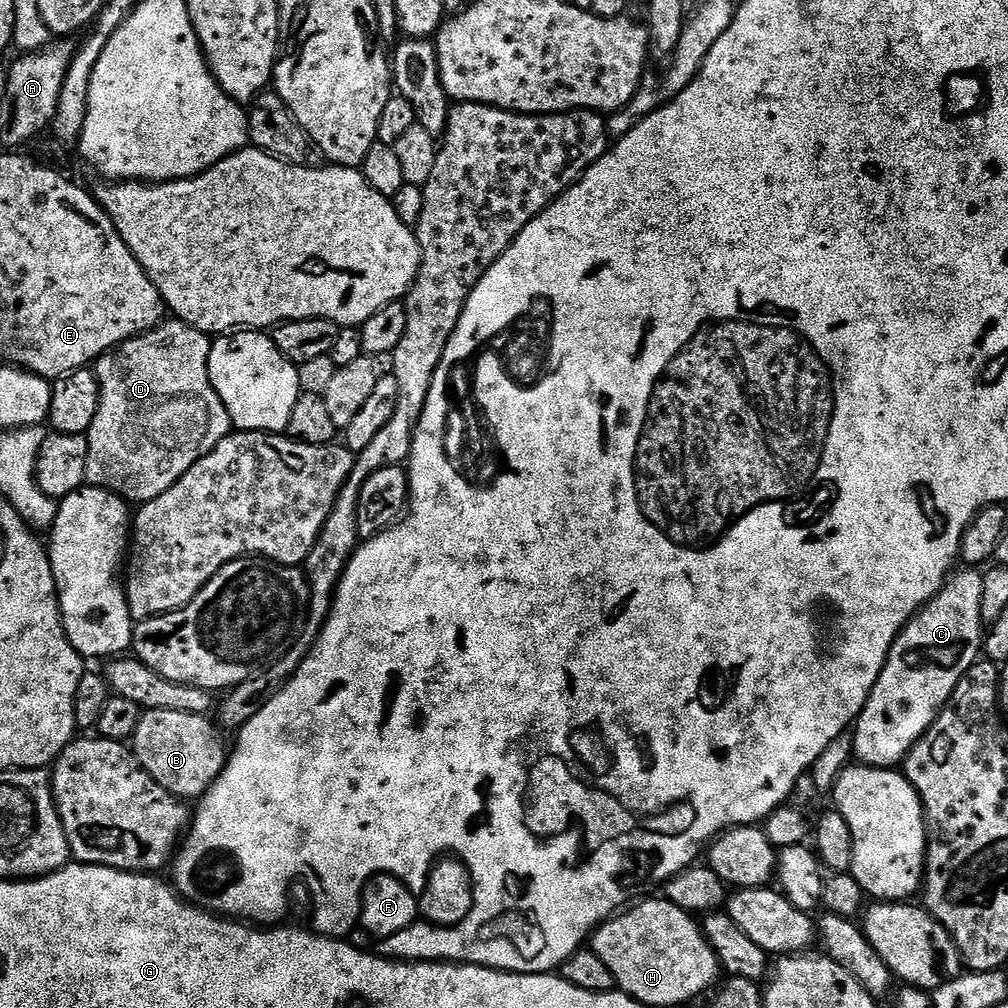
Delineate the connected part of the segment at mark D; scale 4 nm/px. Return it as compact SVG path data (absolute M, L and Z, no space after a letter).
M168 318L149 332L143 332L140 336L132 336L128 340L123 340L117 348L111 348L109 352L104 353L95 361L96 381L100 383L100 405L98 406L98 414L94 414L94 422L90 422L86 433L88 437L86 481L91 487L107 488L115 496L120 496L126 502L131 502L136 506L145 504L158 498L158 494L166 494L166 490L170 490L170 486L174 486L174 482L178 482L178 478L182 478L182 474L186 474L186 470L190 470L190 466L194 466L194 462L198 462L206 454L210 454L210 450L214 450L214 446L218 446L218 442L222 442L222 438L229 436L233 431L232 419L222 398L218 398L208 373L208 359L211 349L212 340L209 333L190 326L185 320Z

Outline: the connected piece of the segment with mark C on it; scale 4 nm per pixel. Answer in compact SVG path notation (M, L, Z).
M976 570L964 571L968 572L957 571L949 575L934 599L928 601L909 620L894 642L886 666L854 725L854 756L861 765L895 769L908 751L926 735L928 727L936 721L944 703L950 698L950 694L954 694L954 686L958 686L963 676L981 659L986 635L986 625L982 618L984 577Z

